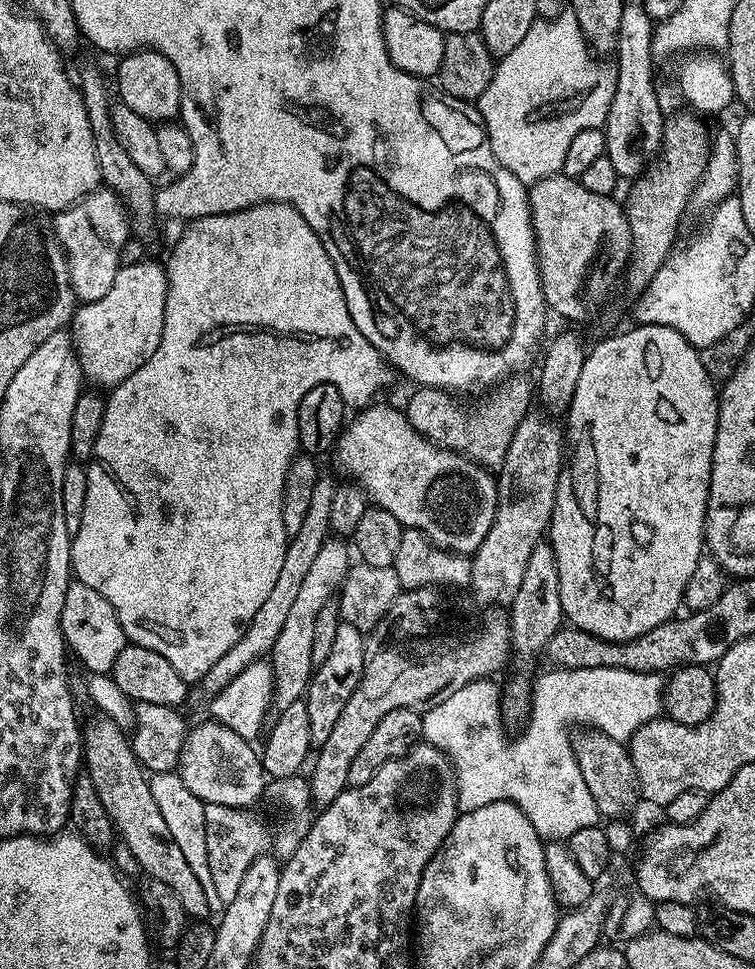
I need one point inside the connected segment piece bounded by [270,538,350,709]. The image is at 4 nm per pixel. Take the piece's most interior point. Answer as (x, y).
(290, 657)

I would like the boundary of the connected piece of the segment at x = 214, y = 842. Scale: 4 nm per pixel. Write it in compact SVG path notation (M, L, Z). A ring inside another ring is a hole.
M205 804L203 813L206 825L206 858L213 879L214 898L221 905L229 904L238 894L246 870L255 862L258 849L258 824L253 813L245 809Z

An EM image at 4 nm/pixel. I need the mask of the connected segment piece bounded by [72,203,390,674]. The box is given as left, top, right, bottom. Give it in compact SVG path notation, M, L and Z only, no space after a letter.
M255 204L253 208L230 214L198 218L185 228L188 229L173 246L166 263L168 293L158 350L106 396L102 430L98 430L96 451L87 465L88 485L82 522L72 536L72 570L79 583L88 584L90 590L98 590L98 594L114 606L114 614L118 614L118 622L131 643L167 656L182 673L203 674L242 638L254 614L269 597L281 571L289 542L282 524L283 487L287 471L300 448L298 406L302 398L306 398L306 390L314 390L319 384L333 384L338 386L338 394L342 394L349 405L364 406L387 382L390 365L366 338L362 338L362 330L354 326L350 310L346 310L346 298L334 262L330 262L330 254L326 254L318 234L310 230L310 222L306 222L298 210L288 204Z

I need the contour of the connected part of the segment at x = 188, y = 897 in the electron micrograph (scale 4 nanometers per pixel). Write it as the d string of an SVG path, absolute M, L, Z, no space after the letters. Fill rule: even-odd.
M96 714L93 717L82 728L82 760L86 765L86 773L97 787L102 805L115 825L119 839L130 850L130 854L134 854L137 869L143 875L158 878L158 882L166 882L166 886L174 890L178 902L182 902L185 917L196 922L207 921L210 898L206 890L202 890L202 882L194 878L194 870L190 870L178 842L174 842L170 829L166 827L166 821L154 803L154 794L150 794L146 769L133 754L125 729L105 716Z

